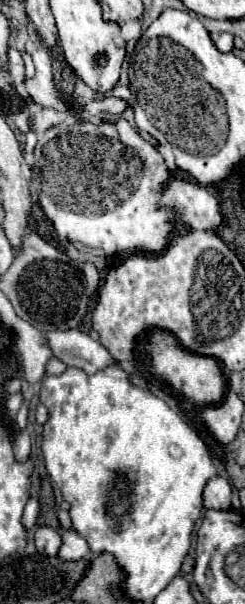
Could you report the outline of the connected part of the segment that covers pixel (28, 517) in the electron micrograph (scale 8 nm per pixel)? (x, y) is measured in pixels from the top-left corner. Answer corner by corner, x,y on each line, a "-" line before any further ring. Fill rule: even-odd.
33,497
33,499
29,499
29,503
25,505
25,513
23,513
23,527
25,527
27,531
35,527
37,515
39,515
39,499

